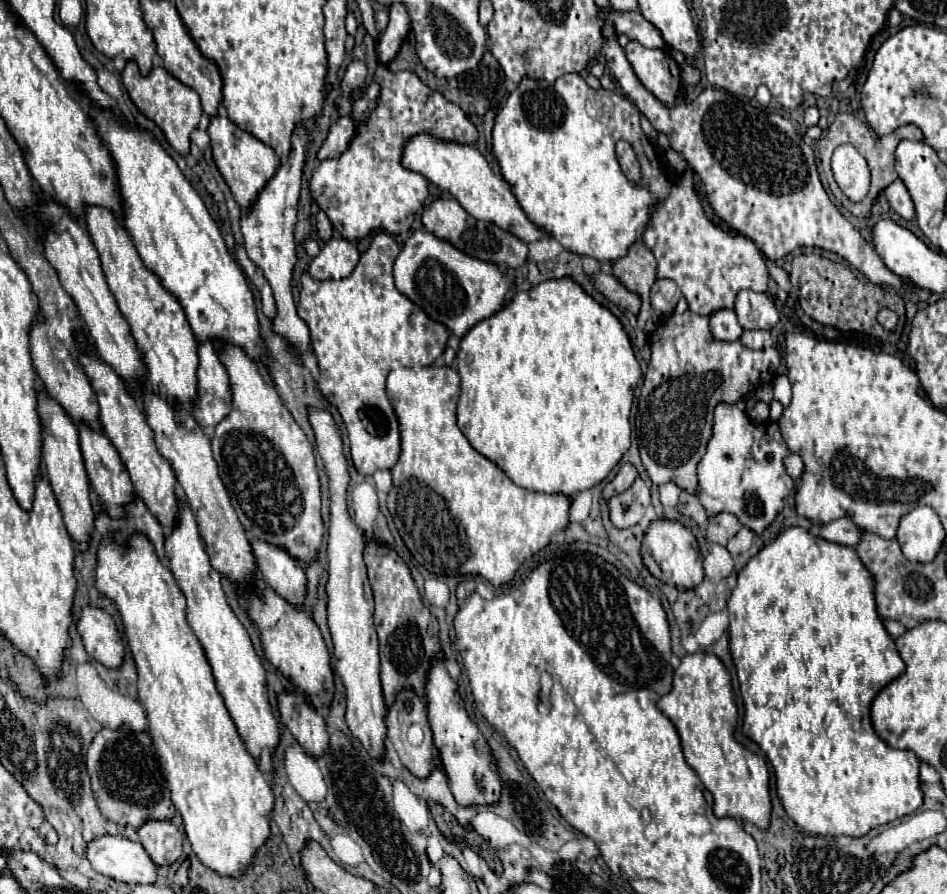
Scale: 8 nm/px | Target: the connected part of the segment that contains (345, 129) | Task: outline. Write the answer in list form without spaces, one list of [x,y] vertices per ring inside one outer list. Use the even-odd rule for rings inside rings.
[[[342,116],[338,118],[330,132],[328,132],[328,138],[324,140],[320,152],[318,152],[318,160],[328,160],[328,158],[338,158],[350,144],[352,136],[356,132],[356,124],[352,120],[352,116]]]

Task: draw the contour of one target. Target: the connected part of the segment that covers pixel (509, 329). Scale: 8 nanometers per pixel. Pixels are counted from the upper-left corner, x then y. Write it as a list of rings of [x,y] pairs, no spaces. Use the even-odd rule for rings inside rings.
[[[570,276],[560,278],[560,280],[546,280],[546,282],[532,286],[530,290],[516,292],[502,310],[498,310],[496,314],[492,314],[490,318],[482,320],[482,322],[478,322],[476,326],[472,326],[466,332],[456,353],[456,364],[458,374],[462,378],[462,394],[458,400],[458,428],[482,456],[496,462],[508,474],[508,478],[522,488],[546,492],[546,494],[560,492],[566,496],[574,496],[580,490],[588,490],[588,488],[600,484],[608,476],[608,472],[620,462],[622,454],[630,448],[629,418],[632,400],[634,400],[632,386],[636,386],[642,376],[640,364],[634,356],[630,338],[628,338],[622,322],[608,308],[604,308],[590,294],[586,294],[584,288],[580,284],[576,284]]]

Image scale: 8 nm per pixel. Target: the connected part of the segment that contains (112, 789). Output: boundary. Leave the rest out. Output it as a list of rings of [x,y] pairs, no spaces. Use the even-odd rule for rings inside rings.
[[[102,728],[88,748],[86,768],[98,808],[110,822],[120,826],[130,824],[138,830],[148,820],[170,820],[174,816],[166,778],[148,732]]]

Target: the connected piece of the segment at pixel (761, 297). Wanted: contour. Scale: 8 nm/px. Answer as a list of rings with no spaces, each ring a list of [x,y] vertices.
[[[740,290],[736,294],[734,312],[738,324],[746,330],[770,330],[778,322],[778,312],[774,302],[766,294],[754,290]]]

